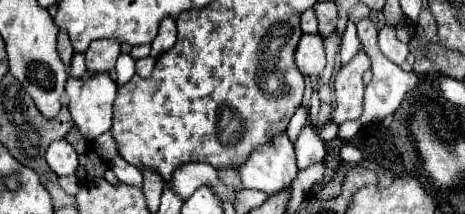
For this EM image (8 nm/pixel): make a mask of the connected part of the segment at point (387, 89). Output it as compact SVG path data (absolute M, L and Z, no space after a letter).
M363 19L357 23L357 31L359 31L359 39L363 43L363 49L367 51L373 67L373 79L371 83L365 87L365 105L363 105L363 115L357 119L357 121L349 121L349 123L343 123L339 127L339 139L351 139L363 125L369 125L369 123L379 123L383 121L387 115L395 113L395 109L401 105L401 101L405 99L405 95L409 91L413 91L417 87L417 83L421 81L421 77L417 77L415 73L405 73L401 67L397 67L395 63L391 63L379 49L379 43L377 43L377 27L371 19Z

